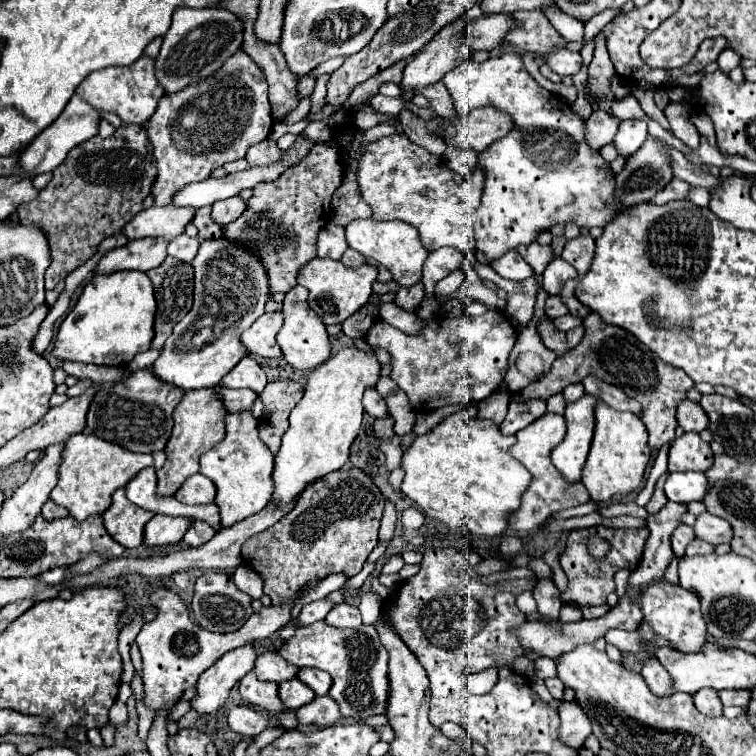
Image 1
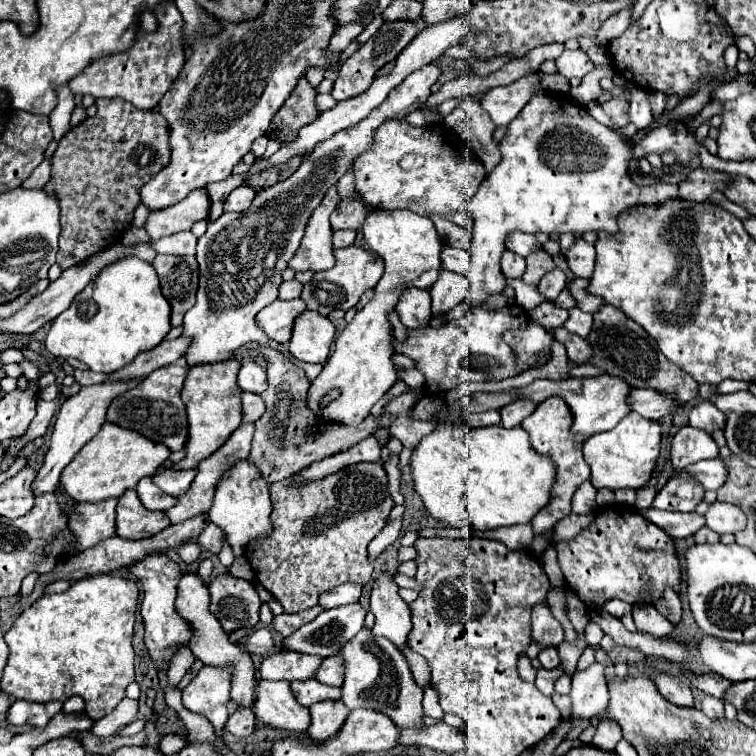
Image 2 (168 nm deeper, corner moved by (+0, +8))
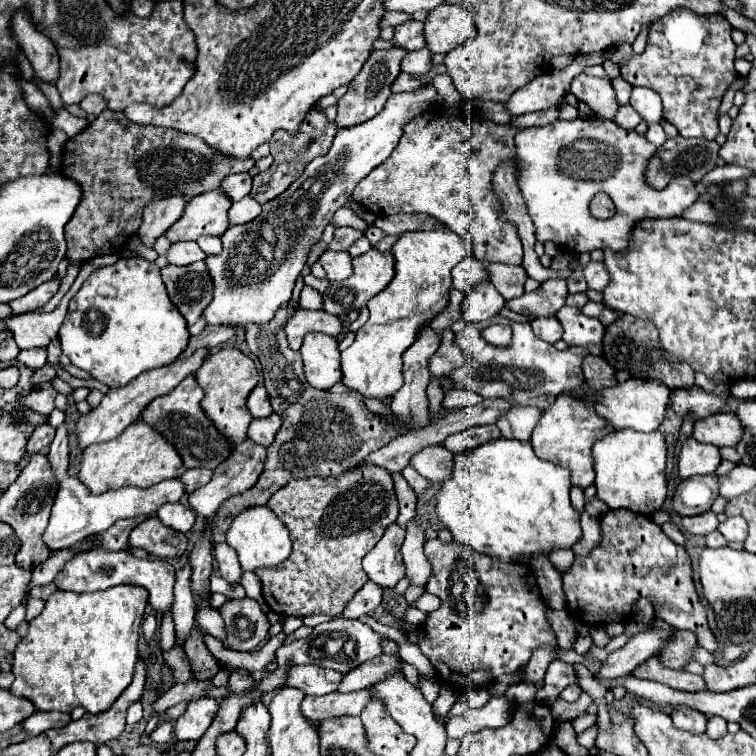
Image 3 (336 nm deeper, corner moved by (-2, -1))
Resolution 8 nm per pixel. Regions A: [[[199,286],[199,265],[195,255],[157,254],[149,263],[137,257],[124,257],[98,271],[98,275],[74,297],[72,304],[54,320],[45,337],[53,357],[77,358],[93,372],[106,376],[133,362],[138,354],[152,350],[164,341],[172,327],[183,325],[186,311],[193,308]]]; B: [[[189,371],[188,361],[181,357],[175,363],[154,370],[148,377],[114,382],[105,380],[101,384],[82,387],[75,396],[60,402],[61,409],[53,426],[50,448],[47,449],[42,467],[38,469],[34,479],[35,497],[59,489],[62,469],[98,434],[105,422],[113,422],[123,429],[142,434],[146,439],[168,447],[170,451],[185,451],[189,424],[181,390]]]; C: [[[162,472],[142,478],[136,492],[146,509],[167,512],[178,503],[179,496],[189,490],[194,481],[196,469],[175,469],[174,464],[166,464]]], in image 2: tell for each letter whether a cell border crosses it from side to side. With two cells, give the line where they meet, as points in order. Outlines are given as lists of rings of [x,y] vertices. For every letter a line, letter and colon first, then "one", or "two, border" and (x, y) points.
A: two, border (151, 262), (151, 266), (159, 281), (160, 291), (170, 306), (170, 324), (172, 326)
B: two, border (145, 378), (131, 389), (119, 394), (109, 404), (106, 410), (107, 421)
C: two, border (151, 476), (151, 480), (159, 489), (162, 489), (176, 499)

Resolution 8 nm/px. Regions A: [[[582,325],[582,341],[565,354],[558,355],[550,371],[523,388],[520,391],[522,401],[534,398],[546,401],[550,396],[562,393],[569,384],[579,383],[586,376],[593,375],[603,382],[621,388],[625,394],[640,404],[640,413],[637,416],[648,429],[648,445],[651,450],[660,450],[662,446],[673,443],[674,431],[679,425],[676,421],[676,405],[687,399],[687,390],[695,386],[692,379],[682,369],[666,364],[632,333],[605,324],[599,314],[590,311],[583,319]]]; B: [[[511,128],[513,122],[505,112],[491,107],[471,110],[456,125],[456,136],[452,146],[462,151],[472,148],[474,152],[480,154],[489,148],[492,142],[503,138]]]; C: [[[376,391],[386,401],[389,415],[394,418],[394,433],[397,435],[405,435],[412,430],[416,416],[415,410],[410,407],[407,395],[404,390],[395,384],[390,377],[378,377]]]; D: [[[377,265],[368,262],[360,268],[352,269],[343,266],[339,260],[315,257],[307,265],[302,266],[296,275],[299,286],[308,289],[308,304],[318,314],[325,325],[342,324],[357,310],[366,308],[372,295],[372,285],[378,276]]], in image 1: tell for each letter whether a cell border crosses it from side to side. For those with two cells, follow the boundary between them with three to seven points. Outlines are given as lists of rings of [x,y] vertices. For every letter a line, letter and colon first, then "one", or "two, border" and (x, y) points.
A: one
B: one
C: one
D: one

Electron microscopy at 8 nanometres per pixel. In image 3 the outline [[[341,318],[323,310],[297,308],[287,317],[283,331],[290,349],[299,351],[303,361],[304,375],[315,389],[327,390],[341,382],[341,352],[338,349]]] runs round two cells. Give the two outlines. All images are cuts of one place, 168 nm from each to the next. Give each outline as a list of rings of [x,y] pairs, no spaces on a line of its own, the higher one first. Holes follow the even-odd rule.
[[[297,308],[287,317],[283,331],[290,349],[299,351],[303,337],[308,332],[319,332],[338,338],[342,327],[341,318],[323,310]]]
[[[308,332],[303,337],[299,353],[304,375],[315,389],[327,390],[341,382],[339,340],[319,332]]]

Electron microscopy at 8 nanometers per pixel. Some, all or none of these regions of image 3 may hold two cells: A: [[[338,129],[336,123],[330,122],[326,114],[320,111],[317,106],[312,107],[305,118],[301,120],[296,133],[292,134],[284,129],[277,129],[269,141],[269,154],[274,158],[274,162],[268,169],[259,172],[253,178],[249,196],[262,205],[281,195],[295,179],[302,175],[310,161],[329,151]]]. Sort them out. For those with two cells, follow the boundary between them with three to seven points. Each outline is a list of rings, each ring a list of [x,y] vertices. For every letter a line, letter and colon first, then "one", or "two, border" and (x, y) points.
A: one

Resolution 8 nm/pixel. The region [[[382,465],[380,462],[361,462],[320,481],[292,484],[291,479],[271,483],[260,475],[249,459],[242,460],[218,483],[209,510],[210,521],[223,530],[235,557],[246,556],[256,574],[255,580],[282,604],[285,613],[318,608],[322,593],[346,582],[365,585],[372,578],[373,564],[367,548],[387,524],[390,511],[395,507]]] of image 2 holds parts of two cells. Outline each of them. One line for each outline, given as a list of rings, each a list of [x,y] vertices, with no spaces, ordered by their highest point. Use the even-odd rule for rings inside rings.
[[[249,459],[237,462],[237,465],[230,468],[225,473],[224,479],[218,483],[209,517],[211,523],[223,530],[235,557],[244,555],[251,540],[264,539],[273,533],[274,523],[271,521],[273,507],[269,498],[269,483],[270,480],[262,477]]]
[[[361,462],[340,469],[335,474],[329,474],[320,481],[292,484],[291,479],[284,479],[269,483],[269,498],[273,507],[273,533],[264,539],[251,540],[244,556],[256,574],[255,580],[282,604],[285,613],[318,608],[322,593],[346,582],[365,585],[371,580],[373,564],[367,548],[387,524],[390,511],[395,507],[388,492],[388,476],[382,465],[380,462]]]

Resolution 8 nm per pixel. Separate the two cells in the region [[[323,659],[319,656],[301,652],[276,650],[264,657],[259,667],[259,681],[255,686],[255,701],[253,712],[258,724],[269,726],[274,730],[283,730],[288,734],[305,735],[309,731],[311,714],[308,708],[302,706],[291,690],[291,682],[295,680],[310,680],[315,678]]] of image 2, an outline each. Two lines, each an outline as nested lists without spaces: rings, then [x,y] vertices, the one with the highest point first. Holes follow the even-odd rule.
[[[276,650],[264,657],[258,678],[270,681],[310,680],[315,678],[323,659],[301,652]]]
[[[259,678],[253,712],[262,726],[294,735],[305,735],[309,731],[311,714],[308,708],[296,701],[290,681]]]

